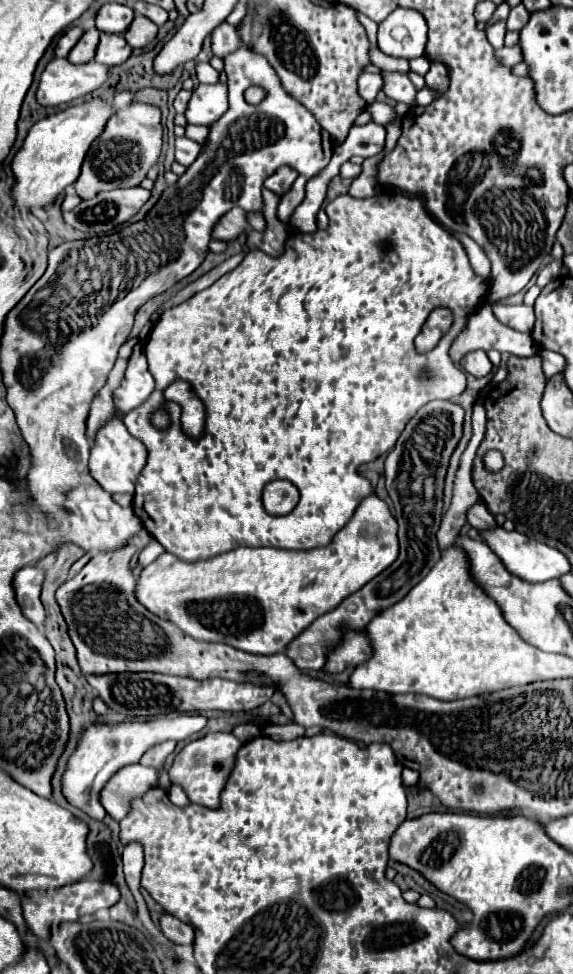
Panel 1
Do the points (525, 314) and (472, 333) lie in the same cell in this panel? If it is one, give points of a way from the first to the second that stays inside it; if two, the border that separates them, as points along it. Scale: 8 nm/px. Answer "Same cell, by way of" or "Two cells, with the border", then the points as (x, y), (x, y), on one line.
Two cells, with the border (492, 304), (494, 315), (496, 315), (496, 317), (502, 323), (509, 325), (510, 327), (512, 327), (512, 329), (516, 329), (516, 331), (531, 334)

